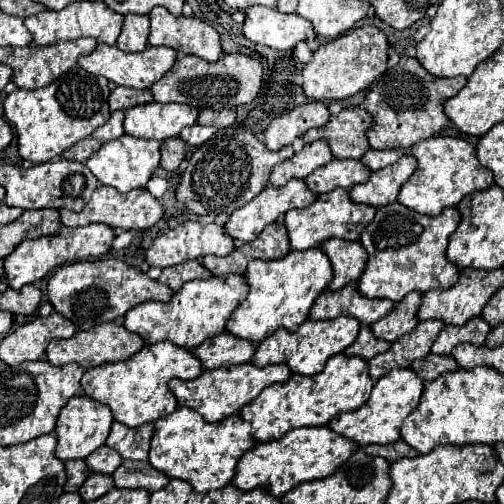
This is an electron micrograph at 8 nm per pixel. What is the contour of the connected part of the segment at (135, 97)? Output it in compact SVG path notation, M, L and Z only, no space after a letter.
M116 86L108 98L112 112L114 110L128 110L130 106L148 104L148 102L152 102L150 90L134 90L134 88L126 88L126 86Z

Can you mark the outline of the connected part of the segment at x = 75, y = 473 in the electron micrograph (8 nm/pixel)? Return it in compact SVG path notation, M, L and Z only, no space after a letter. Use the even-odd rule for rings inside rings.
M74 460L74 462L64 462L64 466L66 466L66 476L68 476L68 480L64 484L64 492L78 492L82 482L90 476L86 462Z

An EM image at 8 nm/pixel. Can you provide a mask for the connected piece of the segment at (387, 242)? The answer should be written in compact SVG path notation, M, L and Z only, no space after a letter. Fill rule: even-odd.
M392 202L376 208L370 224L362 230L358 242L368 252L364 274L358 280L358 292L366 298L402 300L408 292L418 290L446 290L458 280L458 268L446 260L446 246L450 234L458 228L460 214L456 208L442 210L440 216L420 216L406 206Z

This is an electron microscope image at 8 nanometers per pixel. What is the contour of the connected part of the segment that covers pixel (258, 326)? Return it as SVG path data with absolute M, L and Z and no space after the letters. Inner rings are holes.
M320 248L290 250L280 260L252 260L244 278L248 284L248 294L226 322L226 332L260 344L278 328L286 328L290 332L298 330L298 326L308 318L316 296L332 280L332 266Z

